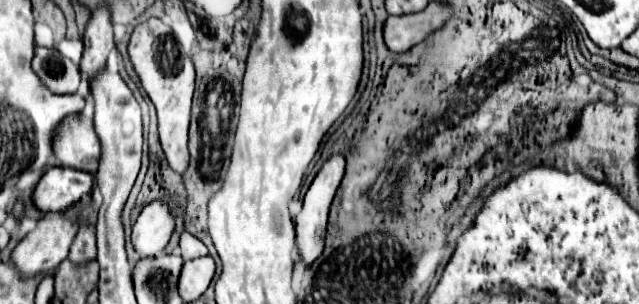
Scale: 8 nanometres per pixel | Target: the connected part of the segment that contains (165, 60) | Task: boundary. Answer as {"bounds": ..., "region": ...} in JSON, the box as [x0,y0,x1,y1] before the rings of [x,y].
{"bounds":[128,16,196,174],"region":[[[154,16],[134,28],[130,44],[128,44],[128,56],[140,78],[140,84],[144,86],[146,94],[156,106],[160,142],[170,162],[170,168],[176,170],[178,174],[184,174],[188,168],[188,158],[190,158],[188,156],[188,124],[190,124],[190,106],[192,106],[194,78],[196,78],[192,60],[188,58],[188,54],[180,50],[180,44],[176,42],[172,28]]]}

